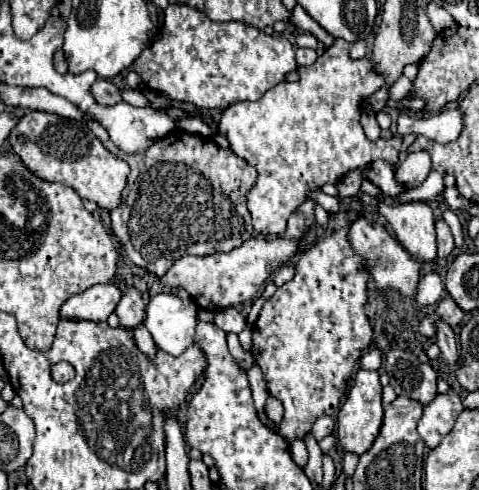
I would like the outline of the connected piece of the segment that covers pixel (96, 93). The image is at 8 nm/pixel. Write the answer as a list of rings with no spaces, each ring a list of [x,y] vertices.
[[[97,78],[97,82],[91,86],[91,96],[101,106],[115,106],[115,104],[121,102],[121,96],[119,96],[117,86],[113,82],[105,80],[105,78]]]

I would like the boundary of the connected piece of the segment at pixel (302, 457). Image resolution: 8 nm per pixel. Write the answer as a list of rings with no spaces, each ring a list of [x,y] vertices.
[[[295,440],[295,442],[291,444],[289,450],[291,450],[291,458],[293,458],[293,462],[295,462],[299,468],[305,468],[305,466],[307,466],[307,458],[309,458],[305,444],[303,444],[301,440]]]

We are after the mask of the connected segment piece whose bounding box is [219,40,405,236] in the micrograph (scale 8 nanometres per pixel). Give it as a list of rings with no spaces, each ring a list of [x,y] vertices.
[[[335,40],[335,44],[331,48],[327,48],[317,58],[315,64],[297,70],[301,76],[297,82],[281,82],[281,84],[273,86],[271,90],[267,90],[261,96],[261,100],[231,104],[221,116],[219,130],[227,136],[233,154],[247,160],[259,172],[257,188],[253,188],[253,192],[249,192],[247,206],[253,216],[255,232],[259,232],[263,236],[281,234],[285,230],[285,222],[287,222],[289,214],[307,198],[309,190],[321,188],[327,182],[335,184],[347,172],[351,172],[355,168],[367,168],[377,158],[383,158],[383,160],[391,162],[393,166],[397,164],[401,138],[405,136],[405,132],[397,130],[397,136],[393,136],[391,140],[379,138],[373,144],[367,140],[367,136],[363,134],[363,128],[359,124],[361,102],[369,94],[373,94],[377,88],[381,88],[385,82],[381,80],[381,76],[377,76],[373,72],[371,60],[365,60],[365,58],[349,60],[347,52],[349,52],[349,42]]]

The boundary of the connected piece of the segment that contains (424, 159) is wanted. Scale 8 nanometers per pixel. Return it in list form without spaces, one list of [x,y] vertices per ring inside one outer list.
[[[413,152],[399,164],[395,180],[405,184],[409,190],[413,190],[425,182],[429,172],[431,172],[429,154],[427,152]]]

